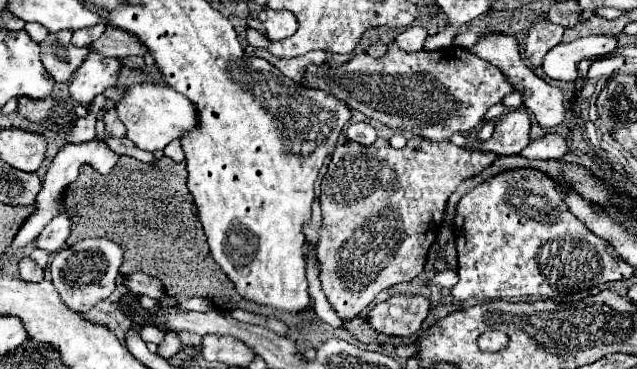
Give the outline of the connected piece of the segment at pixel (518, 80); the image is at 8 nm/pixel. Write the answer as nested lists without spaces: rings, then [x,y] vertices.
[[[491,34],[481,38],[475,46],[467,48],[471,54],[489,60],[491,64],[499,66],[499,70],[505,74],[507,82],[513,86],[513,90],[517,90],[523,96],[523,104],[535,114],[535,120],[541,128],[553,128],[563,122],[565,118],[565,108],[563,108],[563,92],[551,84],[547,84],[545,80],[541,80],[539,76],[535,76],[525,62],[519,56],[519,44],[515,40],[515,36],[511,34]]]

